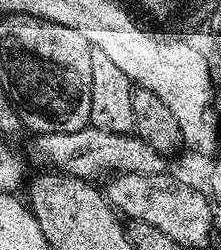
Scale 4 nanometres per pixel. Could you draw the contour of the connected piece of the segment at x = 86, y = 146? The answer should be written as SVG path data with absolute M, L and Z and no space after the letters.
M91 125L78 129L78 133L50 133L37 138L36 147L42 158L55 170L79 179L95 180L95 175L107 173L138 173L139 175L163 175L165 156L155 151L135 134L119 135L103 131Z

